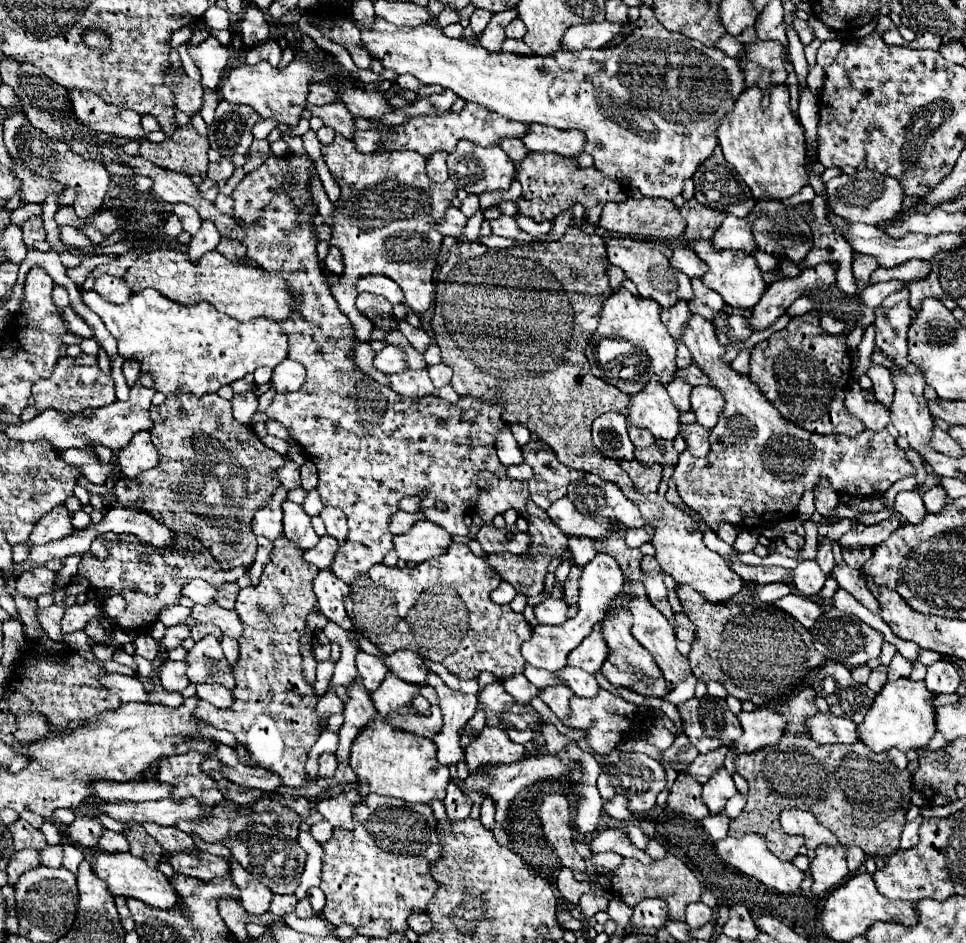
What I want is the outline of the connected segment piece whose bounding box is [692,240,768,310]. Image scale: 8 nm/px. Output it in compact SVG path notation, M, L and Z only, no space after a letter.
M694 240L692 242L692 250L708 264L708 272L706 276L702 278L704 286L718 292L726 304L730 304L732 308L740 308L740 310L746 310L746 308L752 308L760 298L762 294L766 292L766 282L762 278L762 272L758 268L758 262L754 260L752 254L748 252L736 252L736 250L714 250L710 240Z

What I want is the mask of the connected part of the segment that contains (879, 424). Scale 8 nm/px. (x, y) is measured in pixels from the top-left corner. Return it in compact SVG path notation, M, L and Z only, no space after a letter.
M856 384L846 388L844 404L846 404L848 412L852 412L852 416L856 416L868 430L880 432L890 422L890 412L878 402L866 402L862 392L860 392L860 388Z

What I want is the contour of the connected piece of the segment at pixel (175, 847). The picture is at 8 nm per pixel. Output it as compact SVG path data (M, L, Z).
M150 822L142 824L142 826L162 844L164 850L176 852L176 854L182 854L182 852L194 854L194 856L198 854L196 846L194 846L194 840L188 834L184 834L182 830L178 830L174 826L158 826L158 824L150 824Z

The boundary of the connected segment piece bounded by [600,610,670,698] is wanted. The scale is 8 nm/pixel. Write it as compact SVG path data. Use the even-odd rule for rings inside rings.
M616 610L616 614L606 616L602 634L610 646L610 656L600 670L616 688L624 686L646 698L650 698L650 696L664 698L670 692L670 688L664 684L664 676L660 676L660 668L652 660L652 654L630 634L630 624L632 624L632 618L630 618L628 610Z

